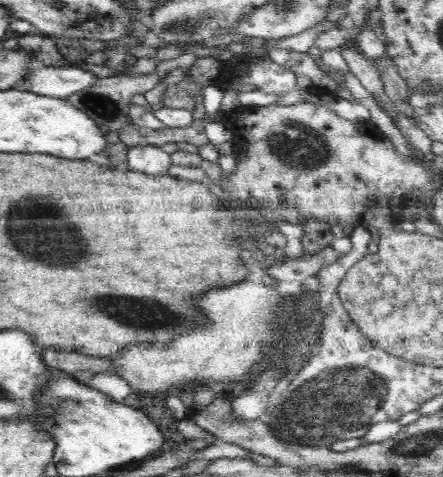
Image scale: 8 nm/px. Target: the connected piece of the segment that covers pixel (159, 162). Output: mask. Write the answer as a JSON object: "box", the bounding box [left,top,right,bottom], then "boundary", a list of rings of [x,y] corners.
{"box":[129,145,172,174],"boundary":[[[143,145],[129,147],[129,168],[145,174],[165,174],[172,165],[170,154],[164,152],[160,146]]]}

